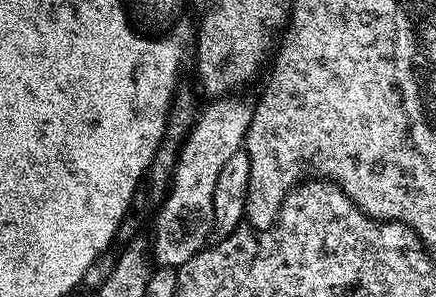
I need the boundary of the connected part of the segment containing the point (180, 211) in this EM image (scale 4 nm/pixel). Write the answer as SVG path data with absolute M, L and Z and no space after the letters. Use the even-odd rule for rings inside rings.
M224 96L215 99L209 104L206 111L199 113L196 123L185 137L186 144L178 153L178 162L174 165L174 172L169 187L161 199L162 207L154 218L154 242L152 238L152 258L158 266L183 266L194 254L201 252L211 241L210 229L214 219L214 193L216 192L216 180L224 168L224 163L232 156L236 156L238 150L243 149L246 133L252 124L254 106L246 103L242 96Z

